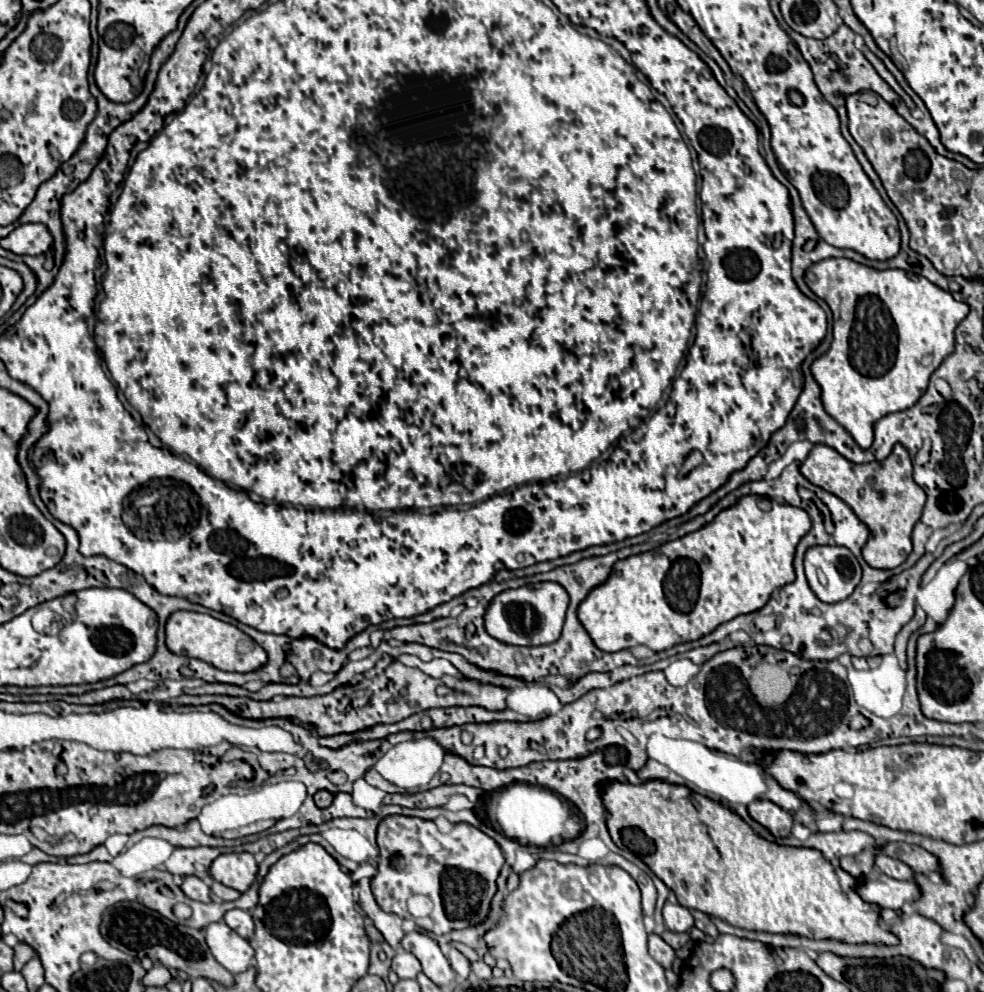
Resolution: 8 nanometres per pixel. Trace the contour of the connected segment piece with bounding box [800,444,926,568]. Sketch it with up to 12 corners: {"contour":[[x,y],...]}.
{"contour":[[816,444],[800,472],[868,526],[872,568],[912,552],[926,494],[896,444],[852,464]]}

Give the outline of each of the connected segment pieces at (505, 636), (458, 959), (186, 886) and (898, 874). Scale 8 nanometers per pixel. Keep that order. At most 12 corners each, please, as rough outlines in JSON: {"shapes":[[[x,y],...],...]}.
{"shapes":[[[538,582],[496,594],[486,632],[506,644],[556,642],[568,592]],[[450,948],[448,960],[456,974],[468,976],[470,962],[456,950]],[[184,876],[180,888],[192,900],[210,902],[210,888],[196,876]],[[876,854],[876,868],[896,880],[912,880],[912,868],[886,854]]]}

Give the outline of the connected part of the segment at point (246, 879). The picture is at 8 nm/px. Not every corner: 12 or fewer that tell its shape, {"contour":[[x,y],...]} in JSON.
{"contour":[[248,852],[220,854],[210,876],[246,892],[256,880],[256,860]]}

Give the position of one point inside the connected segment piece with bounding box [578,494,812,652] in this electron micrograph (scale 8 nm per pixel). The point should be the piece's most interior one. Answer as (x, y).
(684, 589)

